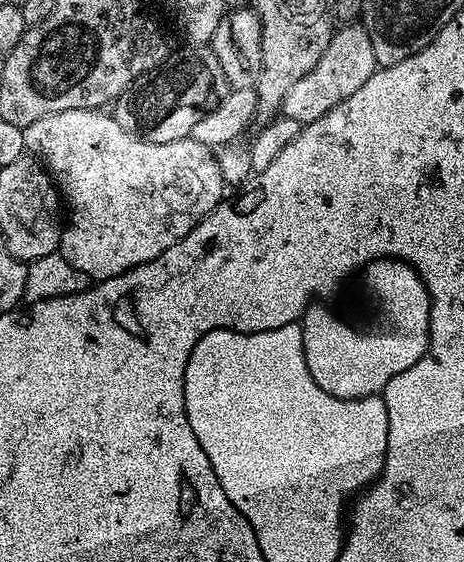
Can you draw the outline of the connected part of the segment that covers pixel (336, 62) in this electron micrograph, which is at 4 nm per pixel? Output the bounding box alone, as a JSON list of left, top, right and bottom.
[281,21,378,125]

